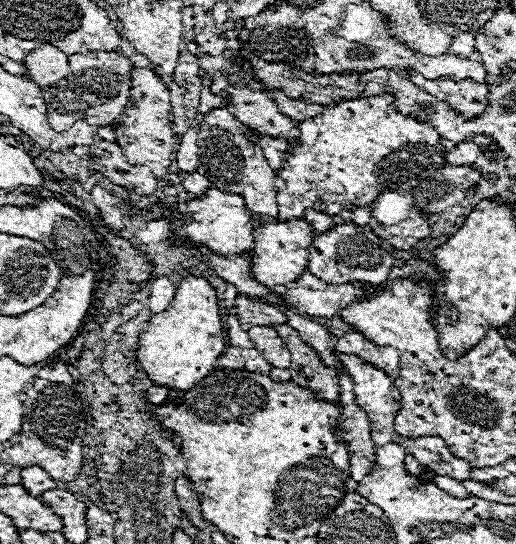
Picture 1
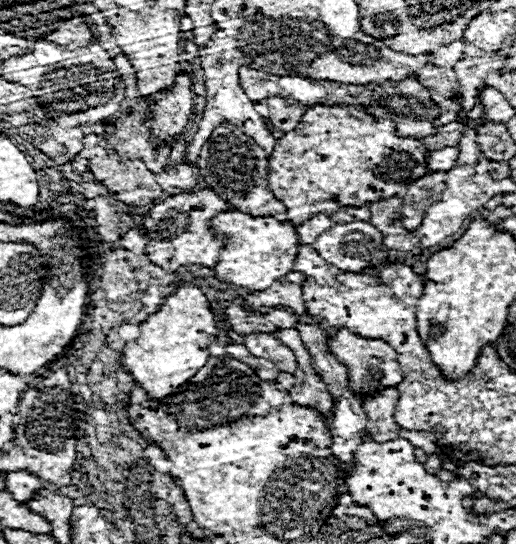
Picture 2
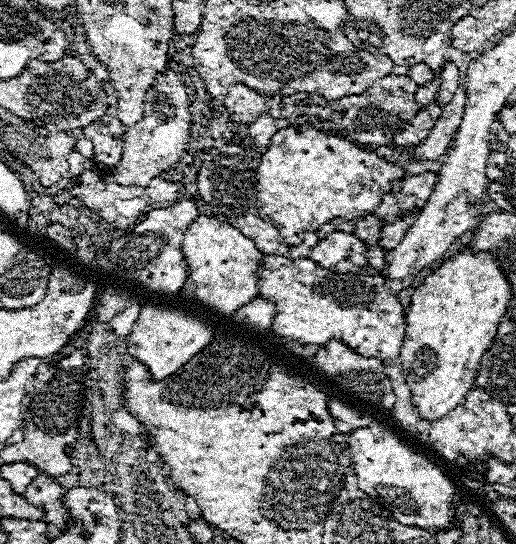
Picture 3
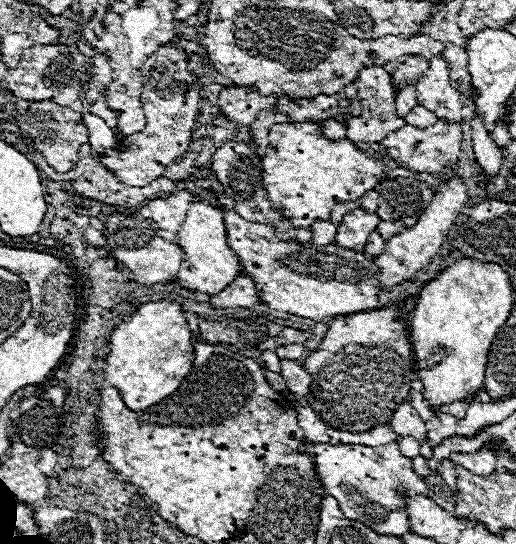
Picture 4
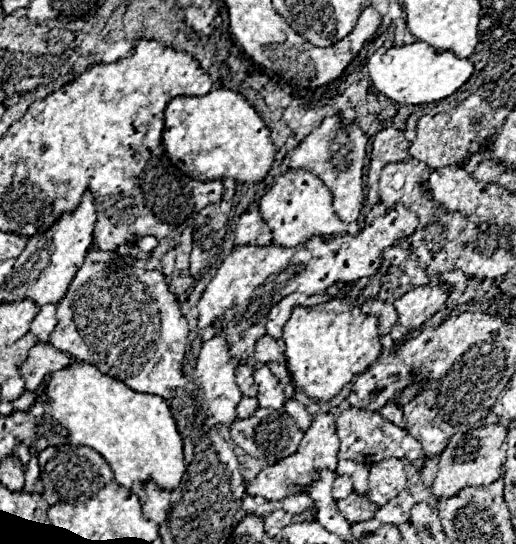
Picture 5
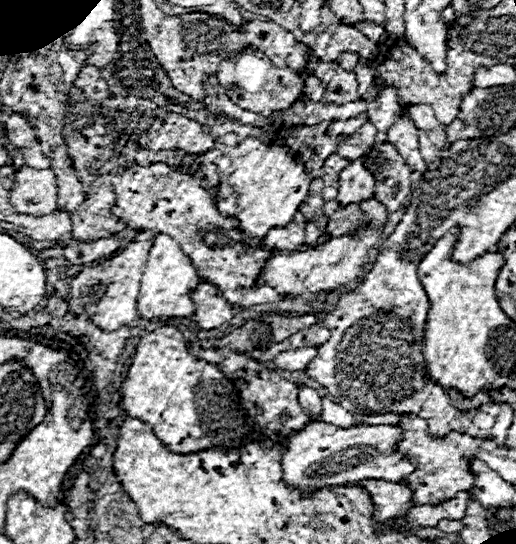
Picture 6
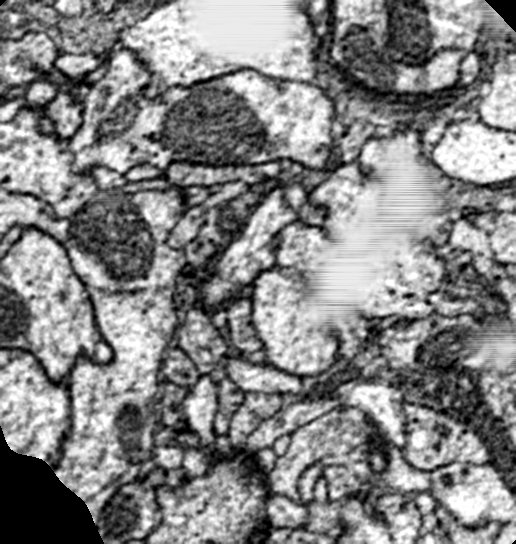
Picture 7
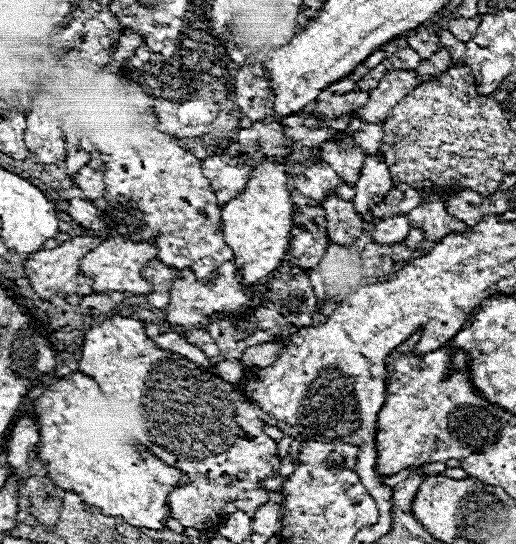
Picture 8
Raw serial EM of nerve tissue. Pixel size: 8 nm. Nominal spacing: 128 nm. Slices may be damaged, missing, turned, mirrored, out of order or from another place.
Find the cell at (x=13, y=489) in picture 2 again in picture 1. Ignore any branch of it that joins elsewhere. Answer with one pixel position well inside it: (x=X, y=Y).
(x=35, y=481)

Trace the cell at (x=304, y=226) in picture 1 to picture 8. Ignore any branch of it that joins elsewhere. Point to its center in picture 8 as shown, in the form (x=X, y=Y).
(x=116, y=266)

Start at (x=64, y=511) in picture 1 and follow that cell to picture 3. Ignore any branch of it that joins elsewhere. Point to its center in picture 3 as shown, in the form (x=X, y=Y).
(x=42, y=493)

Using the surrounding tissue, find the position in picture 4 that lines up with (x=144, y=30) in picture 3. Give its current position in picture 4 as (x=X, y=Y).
(x=151, y=19)

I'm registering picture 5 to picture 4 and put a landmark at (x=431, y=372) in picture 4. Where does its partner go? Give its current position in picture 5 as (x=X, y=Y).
(x=102, y=397)

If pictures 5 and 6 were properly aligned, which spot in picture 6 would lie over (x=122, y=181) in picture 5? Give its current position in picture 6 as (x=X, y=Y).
(x=269, y=435)

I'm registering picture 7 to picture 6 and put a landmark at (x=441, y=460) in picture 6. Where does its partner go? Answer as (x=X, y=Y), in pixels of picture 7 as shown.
(x=8, y=191)

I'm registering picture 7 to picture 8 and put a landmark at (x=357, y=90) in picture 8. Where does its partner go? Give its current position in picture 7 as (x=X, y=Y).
(x=313, y=472)

